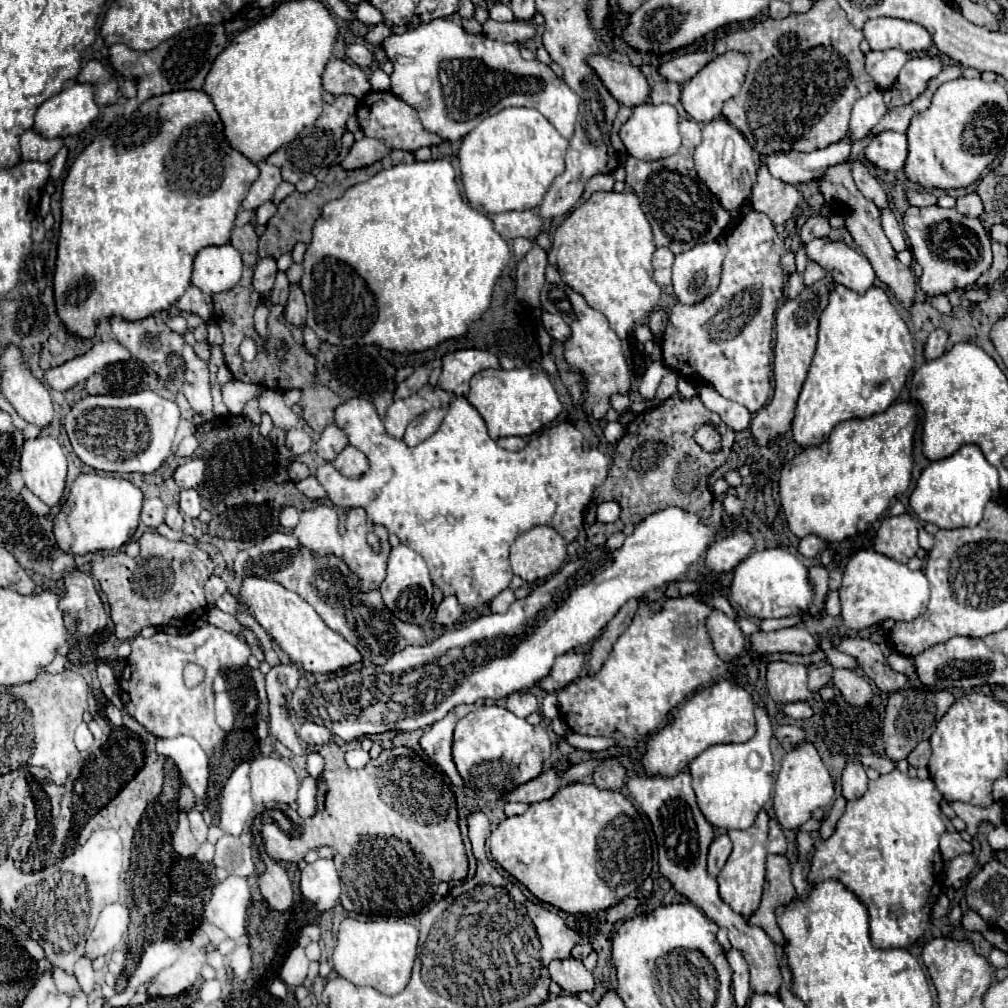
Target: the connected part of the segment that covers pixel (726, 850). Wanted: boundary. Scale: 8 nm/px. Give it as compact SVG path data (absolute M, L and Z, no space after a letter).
M728 834L716 836L714 842L710 844L710 854L708 854L708 872L710 876L718 876L718 872L722 870L722 866L726 864L728 856L732 852L732 840L728 838Z

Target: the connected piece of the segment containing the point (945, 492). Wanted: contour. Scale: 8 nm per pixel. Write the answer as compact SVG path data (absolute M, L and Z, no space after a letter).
M966 444L956 454L932 462L916 482L910 496L910 508L922 522L932 522L938 528L974 528L982 520L982 512L1000 492L998 470L986 460L976 444Z

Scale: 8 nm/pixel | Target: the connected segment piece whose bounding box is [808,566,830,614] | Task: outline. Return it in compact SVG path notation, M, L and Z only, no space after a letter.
M812 566L810 568L810 576L812 576L812 584L816 584L816 604L812 604L812 608L808 608L808 612L818 614L818 610L824 604L824 596L828 592L828 582L830 582L830 574L824 566Z

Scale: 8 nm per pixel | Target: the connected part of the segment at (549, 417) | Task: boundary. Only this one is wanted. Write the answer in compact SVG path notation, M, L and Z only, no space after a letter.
M523 366L518 370L484 370L470 380L470 392L466 400L480 412L488 426L492 440L502 436L530 436L542 426L550 424L562 410L562 404L552 388L544 370Z

